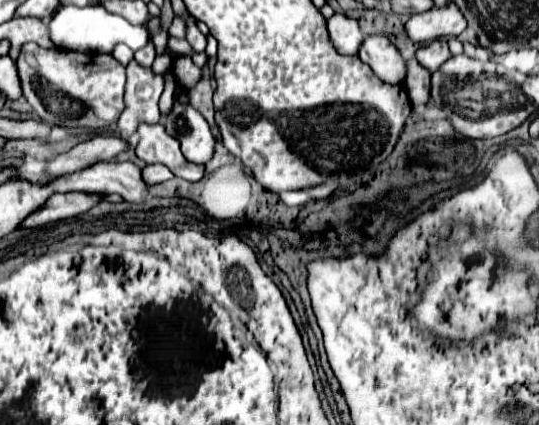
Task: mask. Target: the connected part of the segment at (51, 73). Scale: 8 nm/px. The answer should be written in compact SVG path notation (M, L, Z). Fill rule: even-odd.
M34 43L22 47L22 53L16 61L18 73L22 77L24 99L32 105L32 109L40 115L42 121L50 125L66 125L66 127L90 127L102 129L118 121L120 113L126 109L124 105L124 85L126 85L126 69L112 55L94 55L94 53L74 53L74 51L50 51L42 49ZM46 89L52 93L62 93L74 101L84 105L84 111L76 119L60 119L56 113L46 107Z

